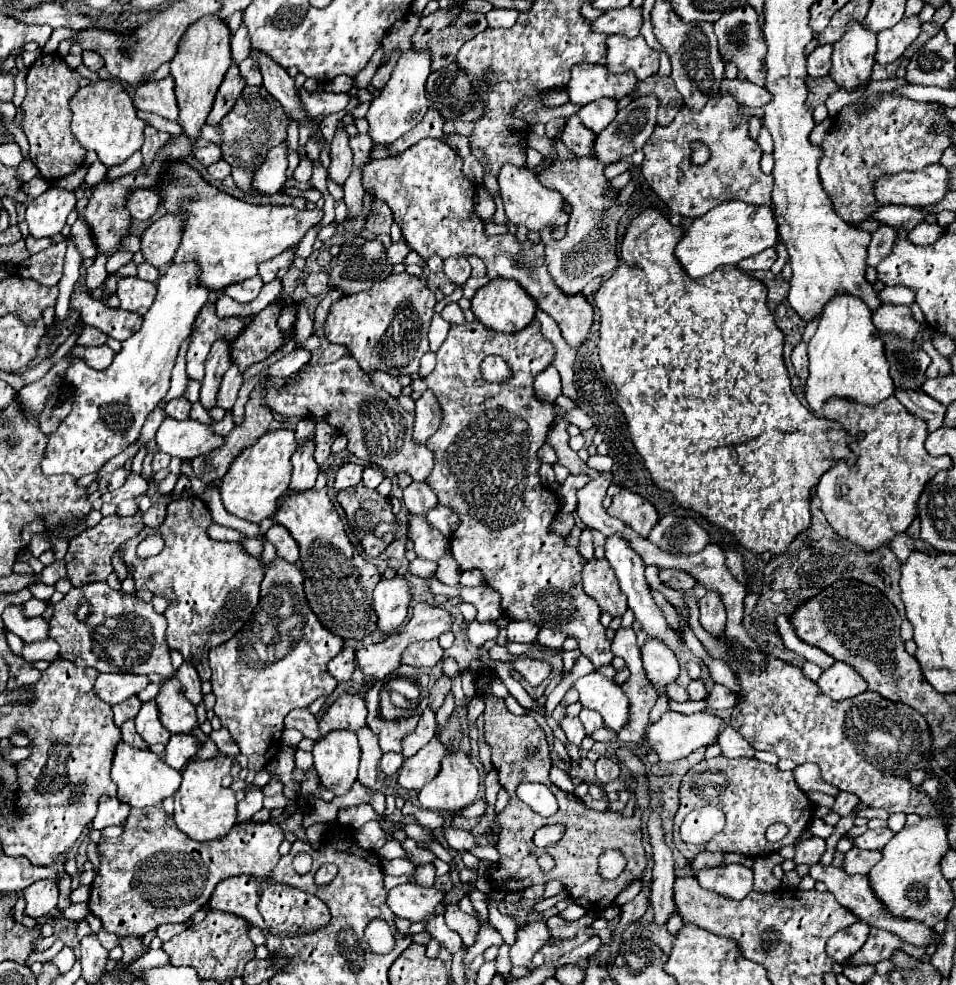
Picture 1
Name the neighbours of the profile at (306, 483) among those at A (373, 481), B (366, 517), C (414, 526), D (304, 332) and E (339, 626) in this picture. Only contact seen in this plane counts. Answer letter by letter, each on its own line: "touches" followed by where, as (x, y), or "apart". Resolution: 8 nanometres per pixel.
A: apart
B: apart
C: apart
D: apart
E: touches (300, 492)

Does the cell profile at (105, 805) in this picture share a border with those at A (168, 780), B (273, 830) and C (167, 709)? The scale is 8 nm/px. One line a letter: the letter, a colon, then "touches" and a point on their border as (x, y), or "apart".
A: touches (123, 802)
B: touches (127, 817)
C: apart

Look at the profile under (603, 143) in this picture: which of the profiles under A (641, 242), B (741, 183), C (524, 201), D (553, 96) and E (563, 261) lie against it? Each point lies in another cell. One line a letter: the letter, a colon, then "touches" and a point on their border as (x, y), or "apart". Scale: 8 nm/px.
A: apart
B: touches (649, 137)
C: apart
D: apart
E: touches (598, 160)

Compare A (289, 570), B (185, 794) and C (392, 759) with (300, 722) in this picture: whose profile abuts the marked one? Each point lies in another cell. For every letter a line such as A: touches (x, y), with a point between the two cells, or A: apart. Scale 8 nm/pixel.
A: touches (290, 711)
B: apart
C: apart

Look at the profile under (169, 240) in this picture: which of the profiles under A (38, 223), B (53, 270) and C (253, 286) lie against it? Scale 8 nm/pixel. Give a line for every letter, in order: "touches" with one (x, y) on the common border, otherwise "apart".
A: apart
B: apart
C: apart

